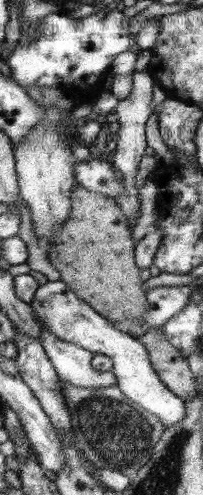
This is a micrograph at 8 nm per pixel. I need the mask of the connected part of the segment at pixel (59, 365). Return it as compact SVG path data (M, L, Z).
M40 320L40 323L42 323L42 326L40 326L40 333L42 333L40 334L40 337L42 337L41 343L44 352L51 360L51 363L60 378L69 380L72 384L75 384L80 388L98 388L116 385L117 380L111 370L105 370L102 372L92 368L91 360L93 357L93 352L90 352L77 344L56 338L56 336L48 330L46 323L42 322L42 320Z

